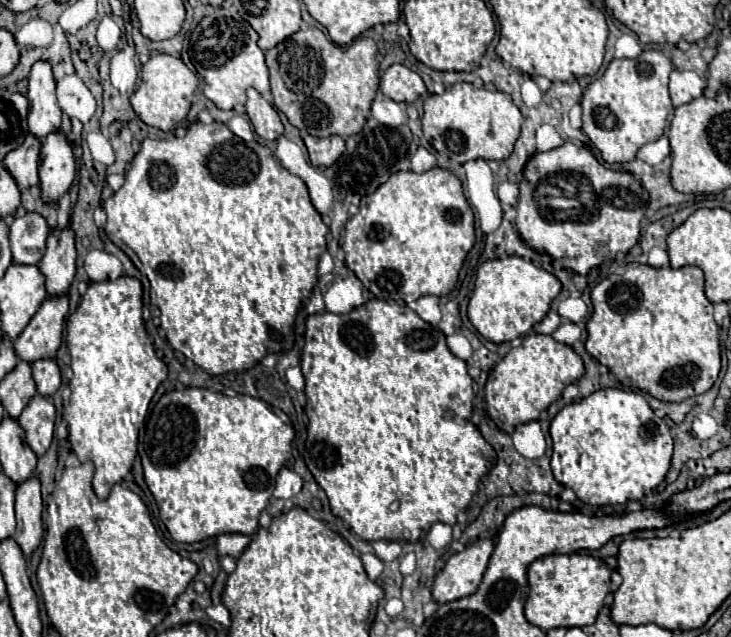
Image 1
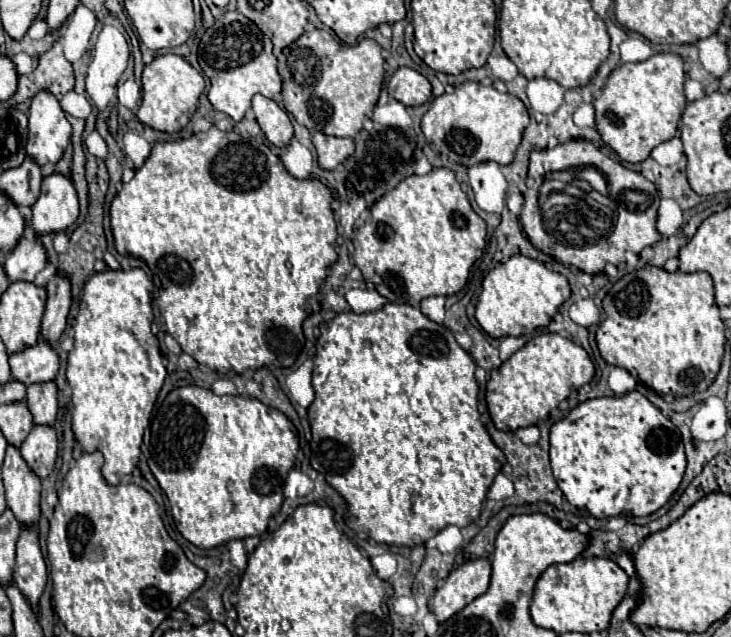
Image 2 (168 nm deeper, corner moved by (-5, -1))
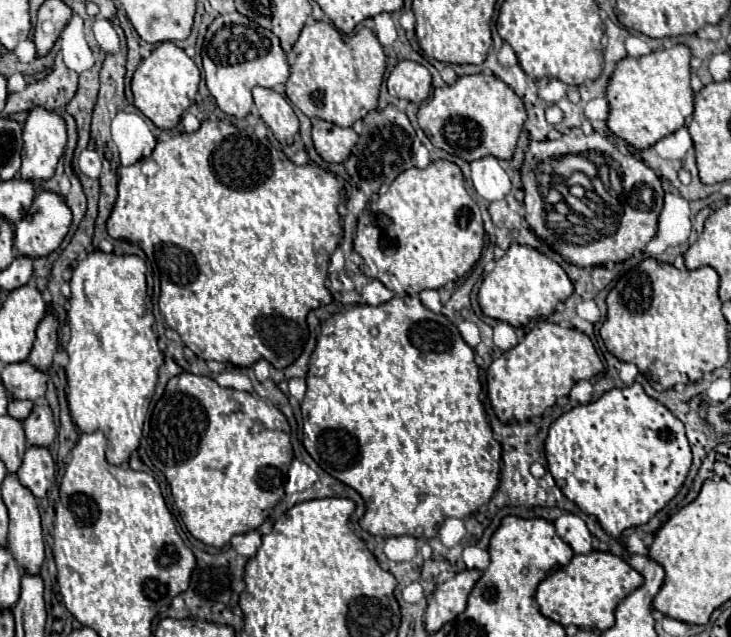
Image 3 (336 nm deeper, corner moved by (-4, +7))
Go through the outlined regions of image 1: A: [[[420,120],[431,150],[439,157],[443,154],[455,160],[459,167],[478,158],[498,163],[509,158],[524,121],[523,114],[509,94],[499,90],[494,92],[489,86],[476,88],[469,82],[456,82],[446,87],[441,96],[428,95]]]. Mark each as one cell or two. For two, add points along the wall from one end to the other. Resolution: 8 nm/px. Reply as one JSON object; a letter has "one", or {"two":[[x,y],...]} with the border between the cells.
{"A":"one"}

